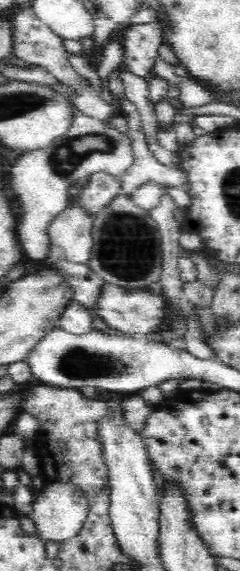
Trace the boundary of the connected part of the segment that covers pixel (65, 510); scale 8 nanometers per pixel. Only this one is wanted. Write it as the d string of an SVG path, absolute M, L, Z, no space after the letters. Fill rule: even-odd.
M47 482L45 490L32 503L33 513L30 515L33 523L38 530L37 536L42 540L51 540L55 542L67 542L70 539L76 538L82 527L85 525L85 520L89 515L90 503L87 496L84 494L82 487L72 482Z

